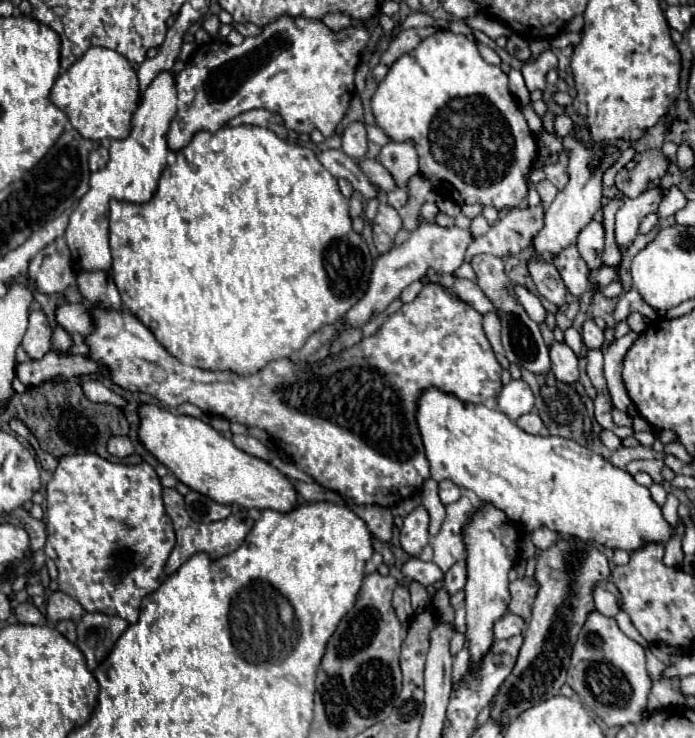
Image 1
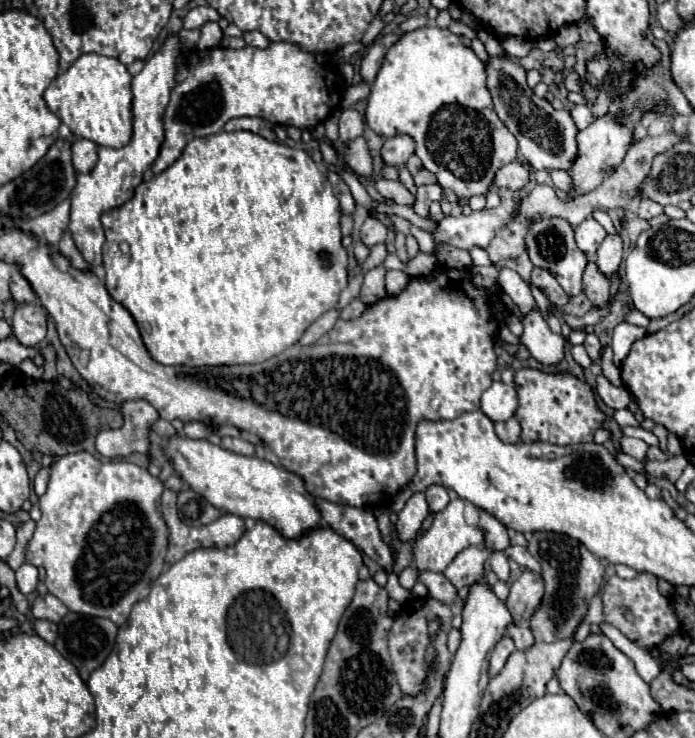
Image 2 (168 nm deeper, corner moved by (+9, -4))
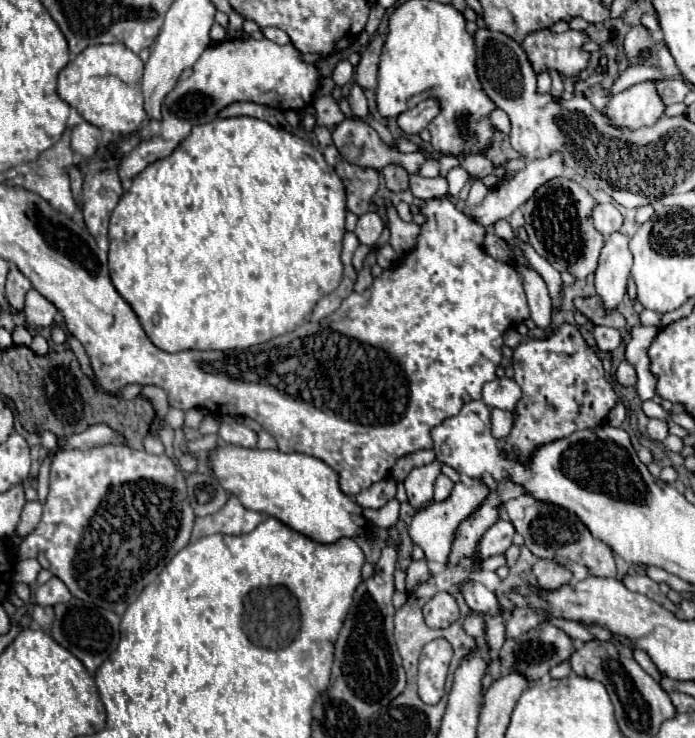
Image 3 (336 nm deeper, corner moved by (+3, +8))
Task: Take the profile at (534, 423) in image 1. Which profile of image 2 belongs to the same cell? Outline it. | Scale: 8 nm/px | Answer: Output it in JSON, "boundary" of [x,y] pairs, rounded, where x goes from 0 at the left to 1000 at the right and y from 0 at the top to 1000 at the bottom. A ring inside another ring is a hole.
{"boundary":[[[734,566],[728,572],[719,572],[719,575],[711,575],[711,583],[714,583],[714,591],[728,599],[728,602],[740,602],[740,599],[748,599],[748,575],[742,566]]]}

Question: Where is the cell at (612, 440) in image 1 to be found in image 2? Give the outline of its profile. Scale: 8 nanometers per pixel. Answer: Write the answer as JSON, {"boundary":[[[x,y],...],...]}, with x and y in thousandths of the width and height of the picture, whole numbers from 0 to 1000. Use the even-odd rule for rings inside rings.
{"boundary":[[[889,612],[886,621],[889,621],[889,626],[892,626],[898,634],[909,634],[909,637],[915,637],[915,640],[921,640],[921,642],[929,642],[929,640],[927,640],[927,629],[918,626],[915,621],[909,621],[909,618],[898,615],[898,612]]]}

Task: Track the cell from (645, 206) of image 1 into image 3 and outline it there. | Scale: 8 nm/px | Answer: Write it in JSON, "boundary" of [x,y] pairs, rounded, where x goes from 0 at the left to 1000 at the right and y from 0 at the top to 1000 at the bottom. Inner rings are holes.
{"boundary":[[[883,314],[872,322],[860,366],[858,366],[858,396],[869,407],[869,417],[886,417],[901,398],[901,379],[909,363],[909,344],[904,339],[904,322]]]}

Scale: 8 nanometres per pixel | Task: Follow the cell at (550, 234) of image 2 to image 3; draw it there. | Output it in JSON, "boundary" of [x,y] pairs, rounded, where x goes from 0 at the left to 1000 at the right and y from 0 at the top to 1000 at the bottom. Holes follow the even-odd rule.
{"boundary":[[[814,238],[786,247],[754,276],[754,309],[760,314],[765,336],[786,350],[803,369],[820,369],[832,379],[840,379],[860,360],[860,347],[869,331],[869,320],[849,304],[855,268],[843,255],[817,244]]]}

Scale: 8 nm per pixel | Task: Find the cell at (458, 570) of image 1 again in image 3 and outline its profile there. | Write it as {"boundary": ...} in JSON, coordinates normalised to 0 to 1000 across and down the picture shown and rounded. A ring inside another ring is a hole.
{"boundary":[[[717,705],[714,710],[708,710],[688,732],[688,756],[691,759],[699,759],[705,753],[717,753],[717,751],[725,751],[734,740],[737,740],[737,726],[740,726],[740,713],[737,707],[725,707],[725,705]]]}

